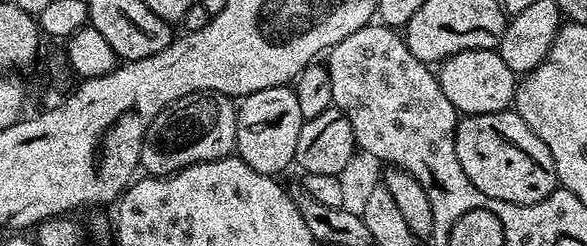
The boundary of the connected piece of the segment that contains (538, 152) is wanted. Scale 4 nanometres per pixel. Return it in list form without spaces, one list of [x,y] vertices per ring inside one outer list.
[[[506,108],[496,114],[467,114],[457,123],[455,152],[463,172],[489,198],[498,198],[511,204],[535,204],[559,183],[551,152],[535,132],[512,109]]]

